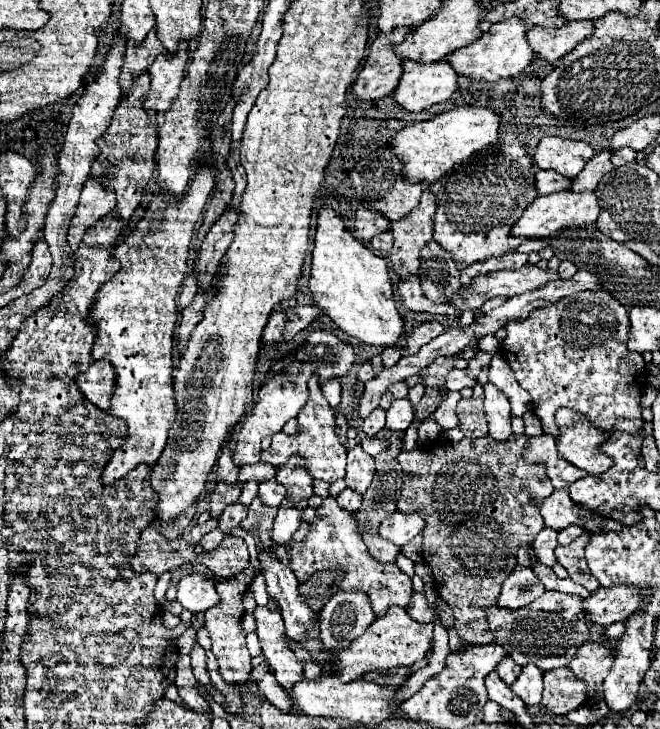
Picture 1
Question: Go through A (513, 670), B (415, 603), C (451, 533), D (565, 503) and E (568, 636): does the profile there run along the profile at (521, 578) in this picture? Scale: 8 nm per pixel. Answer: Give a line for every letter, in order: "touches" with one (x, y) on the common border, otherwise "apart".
A: apart
B: apart
C: touches (502, 583)
D: apart
E: touches (511, 609)

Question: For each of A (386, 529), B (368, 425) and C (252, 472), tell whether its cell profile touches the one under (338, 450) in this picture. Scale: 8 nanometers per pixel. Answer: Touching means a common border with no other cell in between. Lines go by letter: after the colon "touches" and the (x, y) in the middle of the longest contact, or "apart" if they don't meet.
A: apart
B: apart
C: touches (269, 463)

